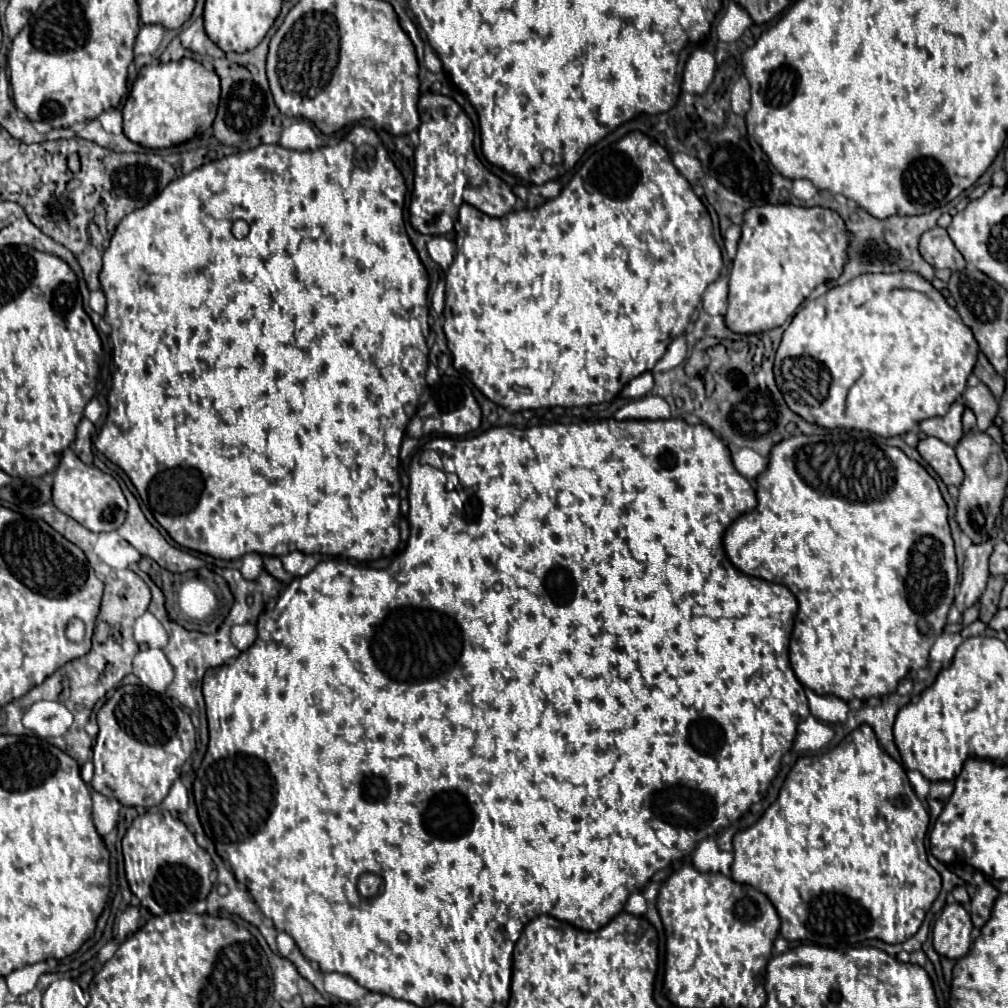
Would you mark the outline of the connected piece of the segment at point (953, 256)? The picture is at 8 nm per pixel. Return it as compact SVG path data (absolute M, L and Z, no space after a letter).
M940 226L928 230L920 238L920 256L934 268L962 270L966 266L962 254L956 250L948 232Z

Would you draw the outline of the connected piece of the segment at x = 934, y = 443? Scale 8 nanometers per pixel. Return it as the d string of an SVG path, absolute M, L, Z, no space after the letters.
M924 438L918 442L918 452L920 456L936 470L936 474L942 478L942 482L946 486L954 484L954 486L960 486L962 484L962 468L956 460L956 454L954 454L954 448L944 444L942 440L938 438Z

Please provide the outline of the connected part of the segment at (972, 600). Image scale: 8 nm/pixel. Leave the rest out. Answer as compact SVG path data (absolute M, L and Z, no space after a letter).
M988 540L986 544L976 544L970 546L966 550L966 562L964 562L964 572L962 572L962 582L960 582L960 592L956 594L954 606L962 612L964 606L970 608L974 606L984 590L986 590L986 582L988 582L988 558L992 552L992 540Z

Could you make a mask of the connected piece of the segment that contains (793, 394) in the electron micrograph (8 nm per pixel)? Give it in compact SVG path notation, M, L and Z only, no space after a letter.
M914 272L862 274L798 310L776 352L774 376L790 410L804 420L824 428L856 428L890 438L904 436L926 418L946 414L966 390L976 356L974 334L930 282Z

